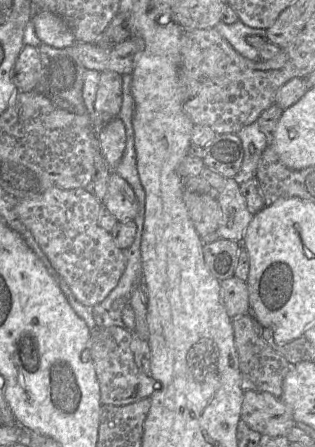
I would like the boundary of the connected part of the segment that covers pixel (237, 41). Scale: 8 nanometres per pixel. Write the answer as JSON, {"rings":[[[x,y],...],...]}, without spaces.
{"rings":[[[239,20],[231,25],[220,21],[214,28],[238,54],[251,61],[260,60],[258,49],[250,46],[246,38],[250,35],[266,37],[265,29],[251,28]]]}

